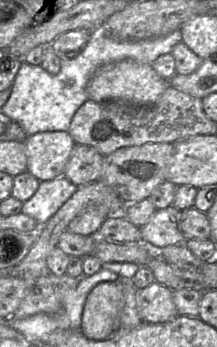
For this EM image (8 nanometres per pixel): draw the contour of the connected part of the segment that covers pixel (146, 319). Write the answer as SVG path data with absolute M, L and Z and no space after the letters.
M156 281L137 292L136 302L143 323L161 324L179 315L173 290Z

